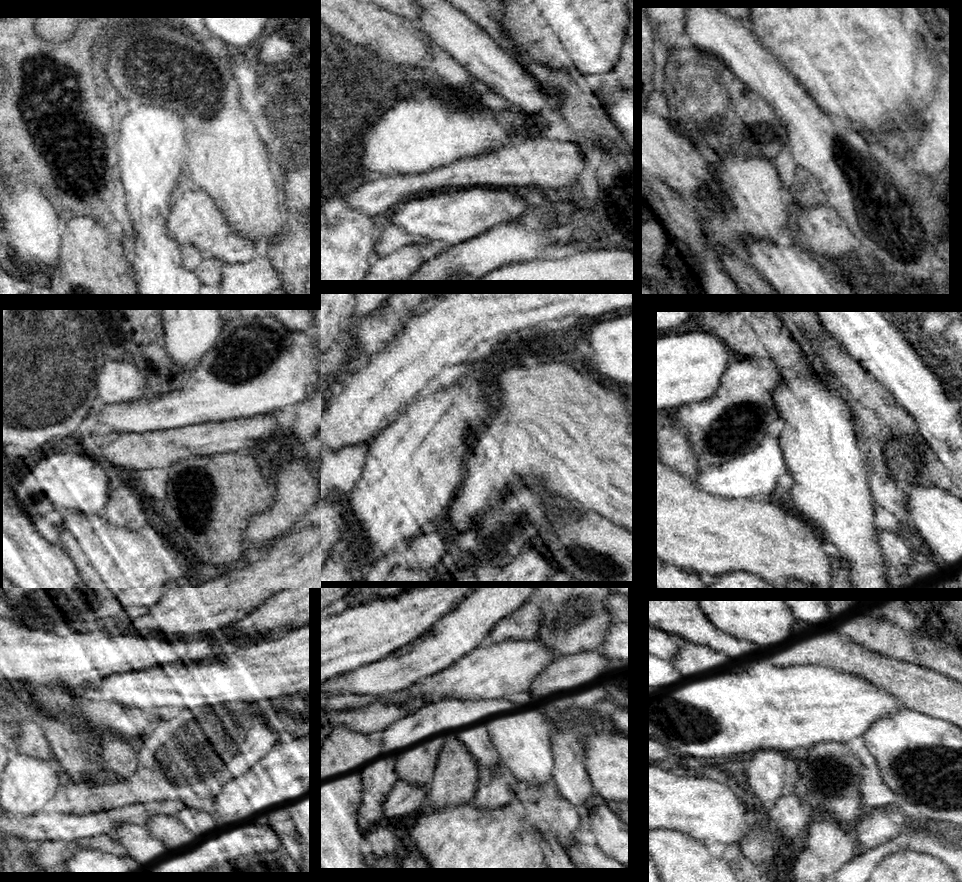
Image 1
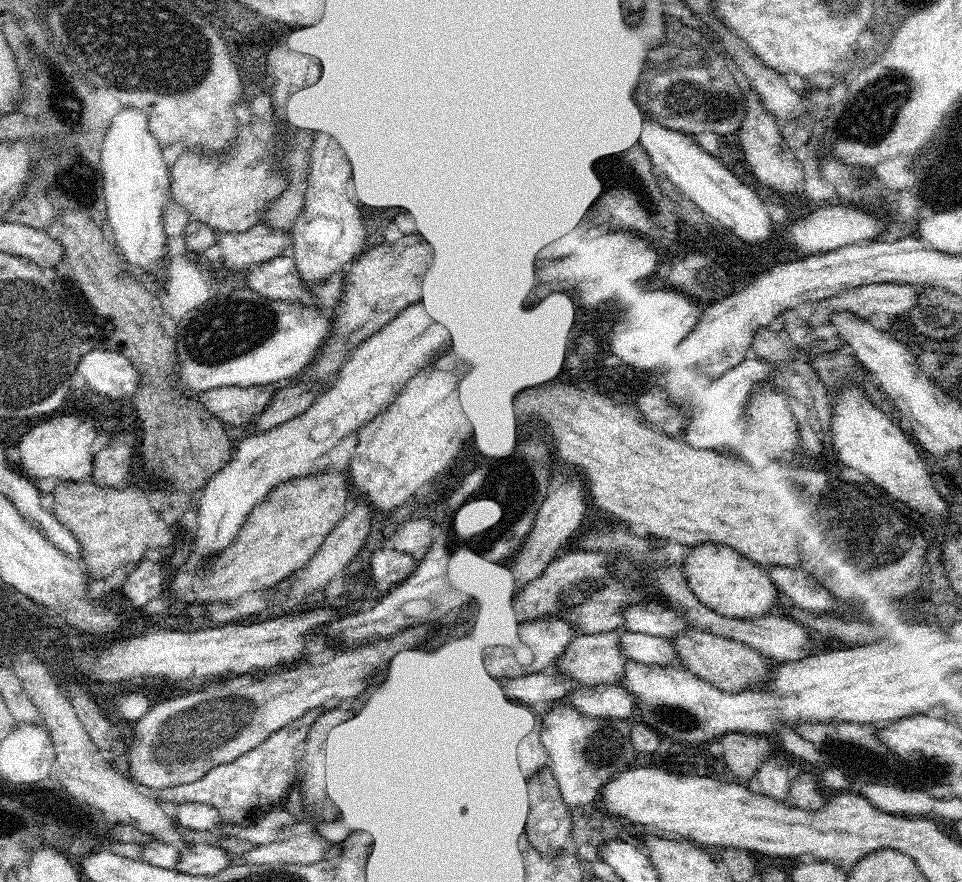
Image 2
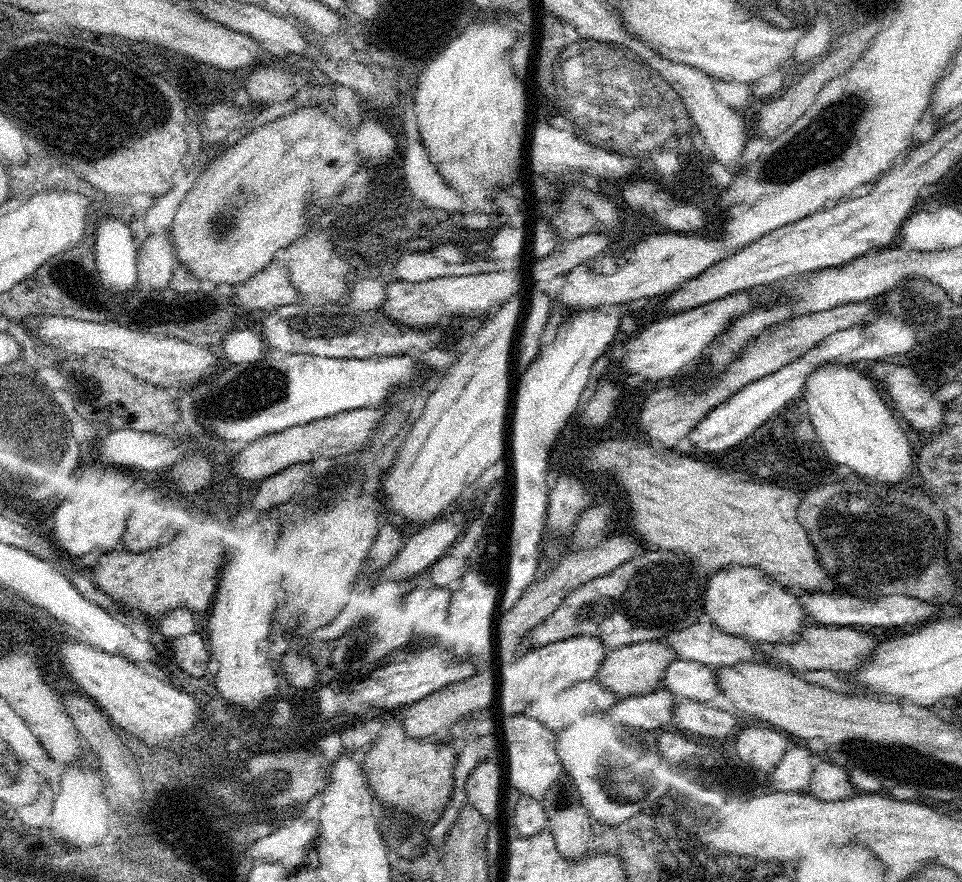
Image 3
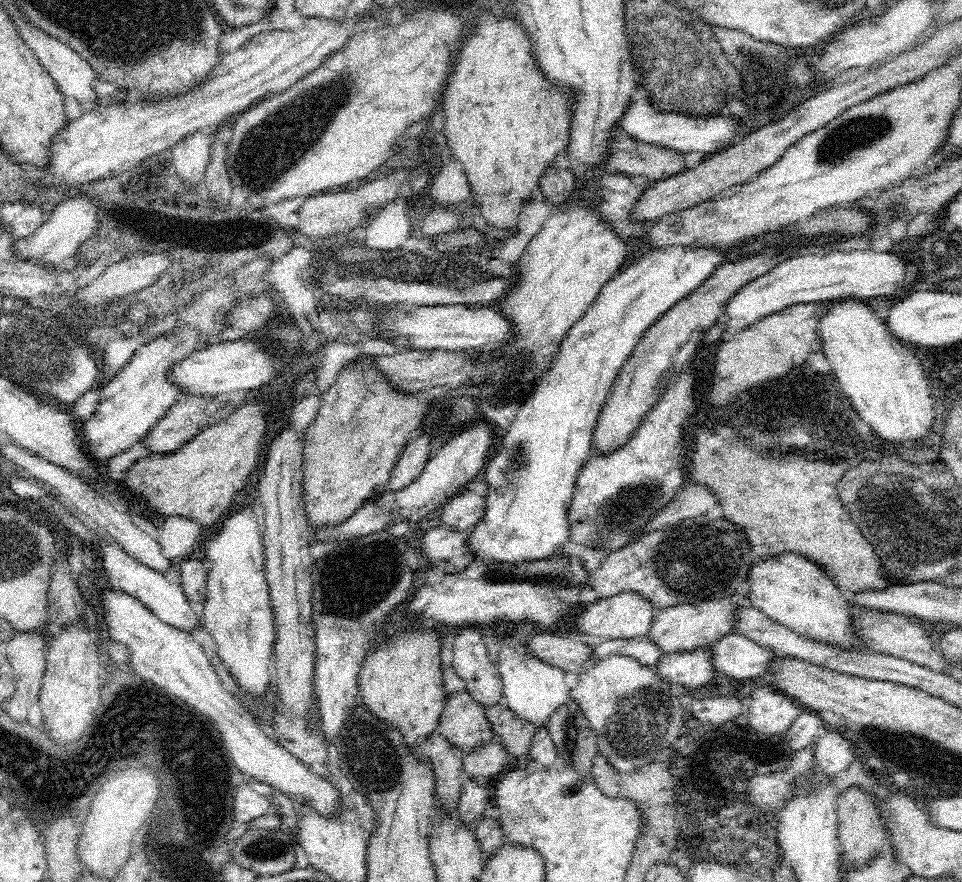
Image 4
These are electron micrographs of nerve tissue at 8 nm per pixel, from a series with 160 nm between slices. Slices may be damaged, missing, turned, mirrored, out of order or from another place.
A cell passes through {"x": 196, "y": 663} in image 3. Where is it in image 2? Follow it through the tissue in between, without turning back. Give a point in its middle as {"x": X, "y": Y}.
{"x": 146, "y": 582}

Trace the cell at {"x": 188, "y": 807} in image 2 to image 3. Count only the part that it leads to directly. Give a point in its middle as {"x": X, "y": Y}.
{"x": 268, "y": 877}

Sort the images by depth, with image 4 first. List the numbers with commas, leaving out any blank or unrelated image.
4, 3, 2, 1

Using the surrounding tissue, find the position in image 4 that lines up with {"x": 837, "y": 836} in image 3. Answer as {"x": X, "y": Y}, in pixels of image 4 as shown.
{"x": 837, "y": 820}

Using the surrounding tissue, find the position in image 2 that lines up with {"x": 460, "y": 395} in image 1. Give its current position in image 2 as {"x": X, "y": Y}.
{"x": 440, "y": 396}

